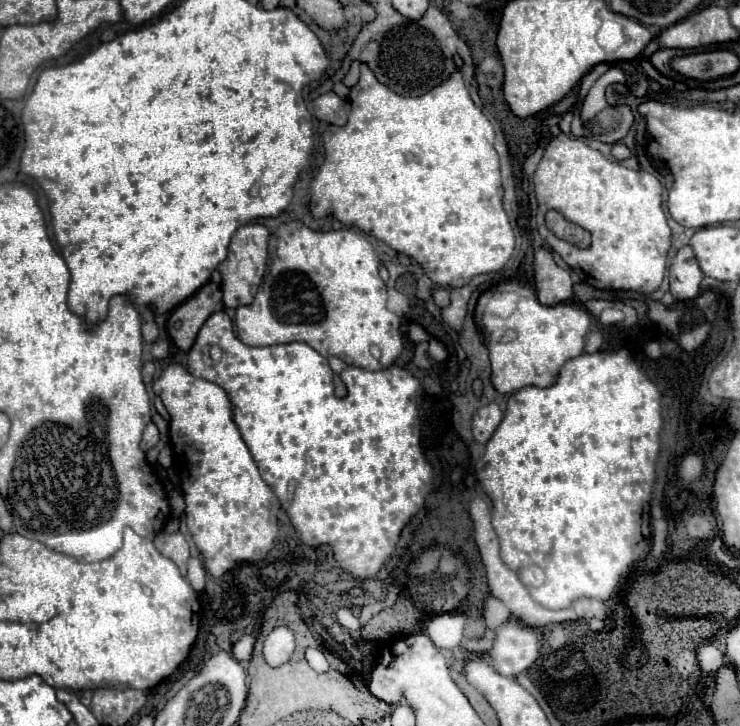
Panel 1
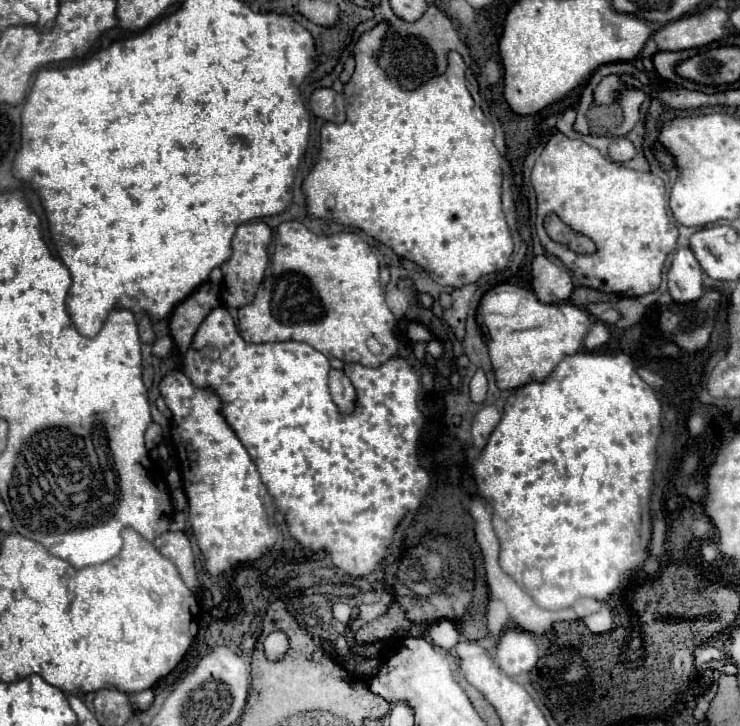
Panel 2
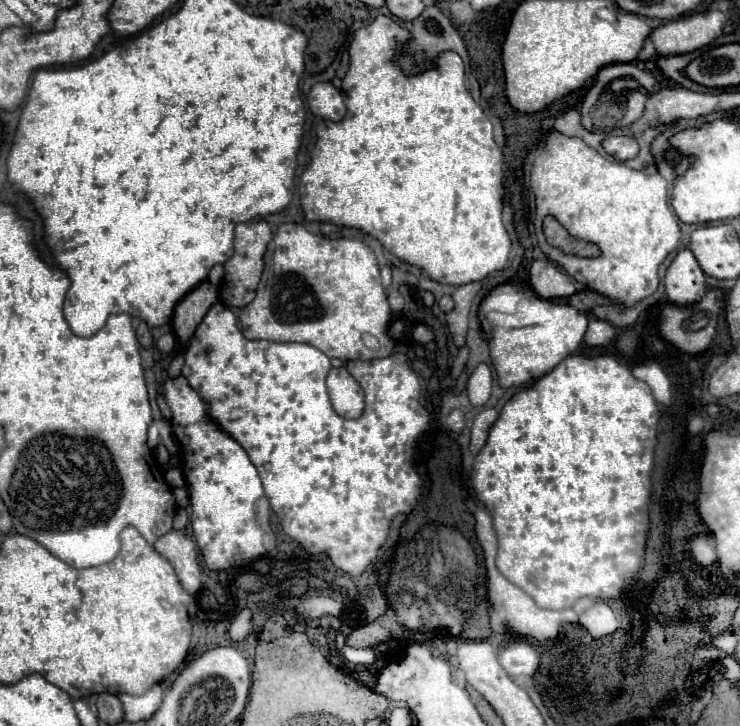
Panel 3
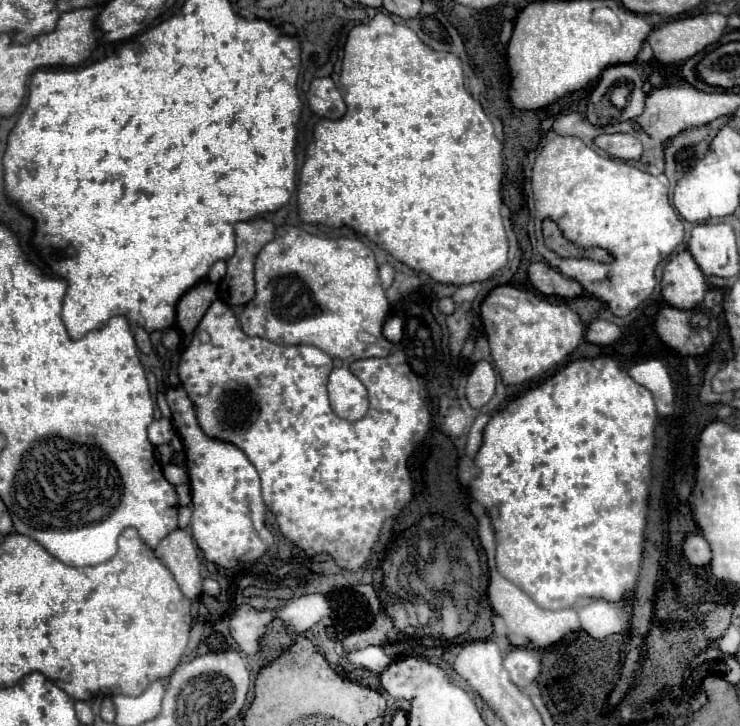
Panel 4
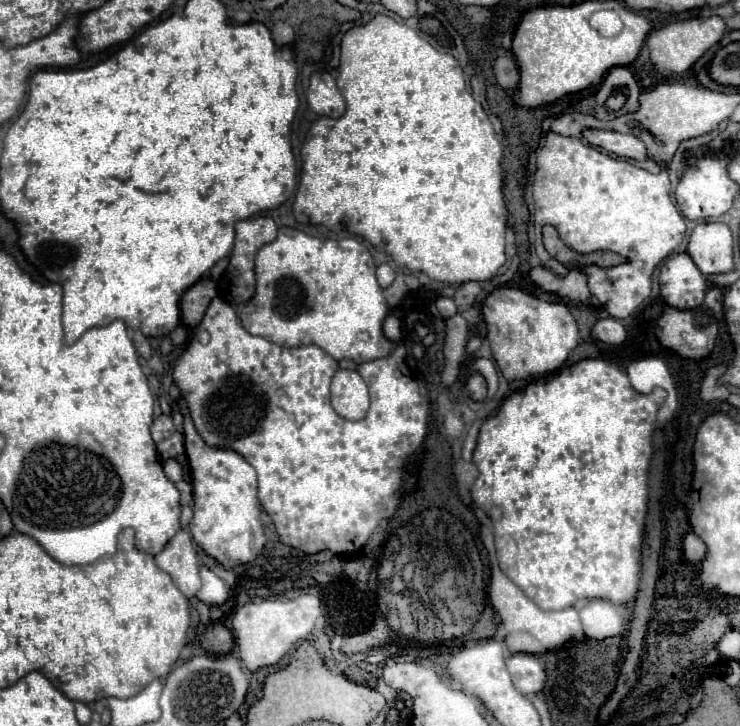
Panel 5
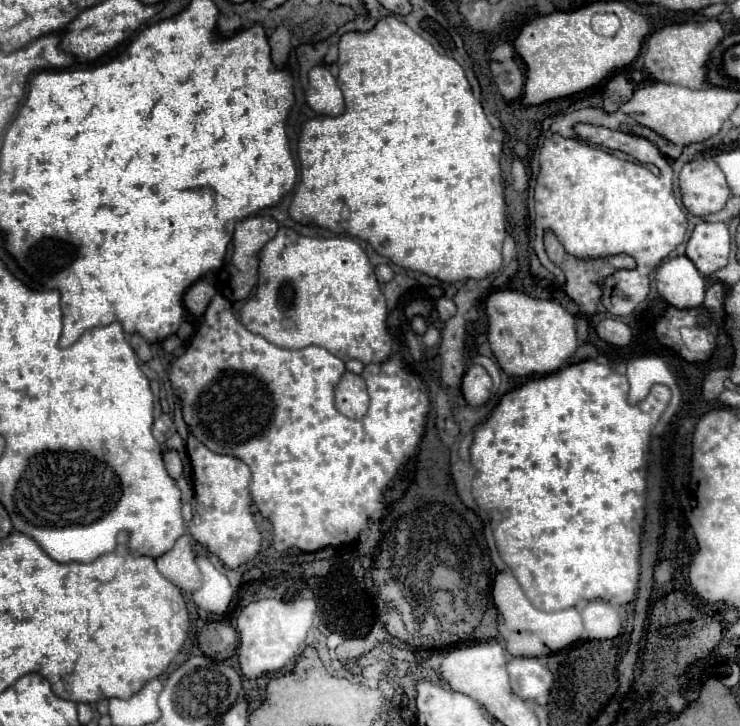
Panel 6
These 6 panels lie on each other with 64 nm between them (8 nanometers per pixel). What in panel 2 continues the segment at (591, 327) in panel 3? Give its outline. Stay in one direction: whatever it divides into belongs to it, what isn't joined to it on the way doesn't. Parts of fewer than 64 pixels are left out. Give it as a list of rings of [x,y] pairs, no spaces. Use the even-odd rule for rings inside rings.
[[[594,322],[594,326],[590,328],[590,332],[586,334],[586,340],[584,340],[584,346],[586,350],[594,350],[602,344],[606,344],[610,338],[610,330],[604,322]]]

